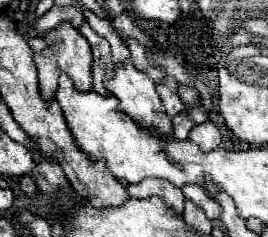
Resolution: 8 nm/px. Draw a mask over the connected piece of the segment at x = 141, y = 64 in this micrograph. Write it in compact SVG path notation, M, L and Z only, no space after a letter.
M128 39L128 49L130 49L130 53L132 53L134 65L136 65L140 71L150 71L152 67L156 67L154 63L150 63L150 61L146 59L146 47L142 47L138 41Z

